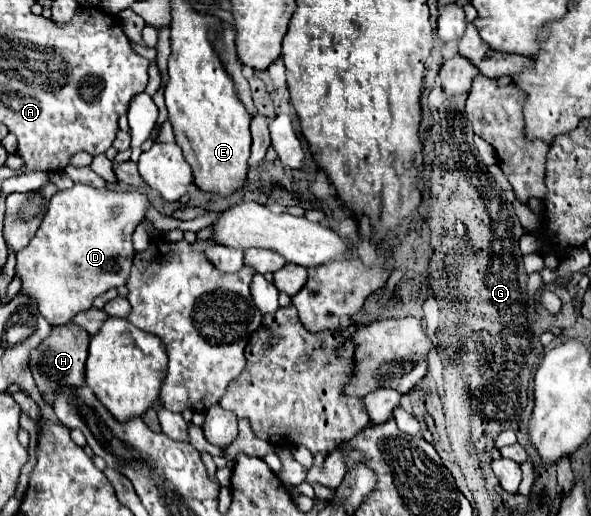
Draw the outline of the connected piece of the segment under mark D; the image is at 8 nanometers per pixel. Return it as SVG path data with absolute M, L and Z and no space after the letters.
M74 184L70 190L54 194L34 238L16 254L16 276L22 280L20 292L36 304L38 312L50 322L50 326L68 324L78 312L92 308L92 300L96 296L126 284L134 258L132 234L144 220L148 206L150 202L140 192L114 192L110 188L98 190L84 184Z

